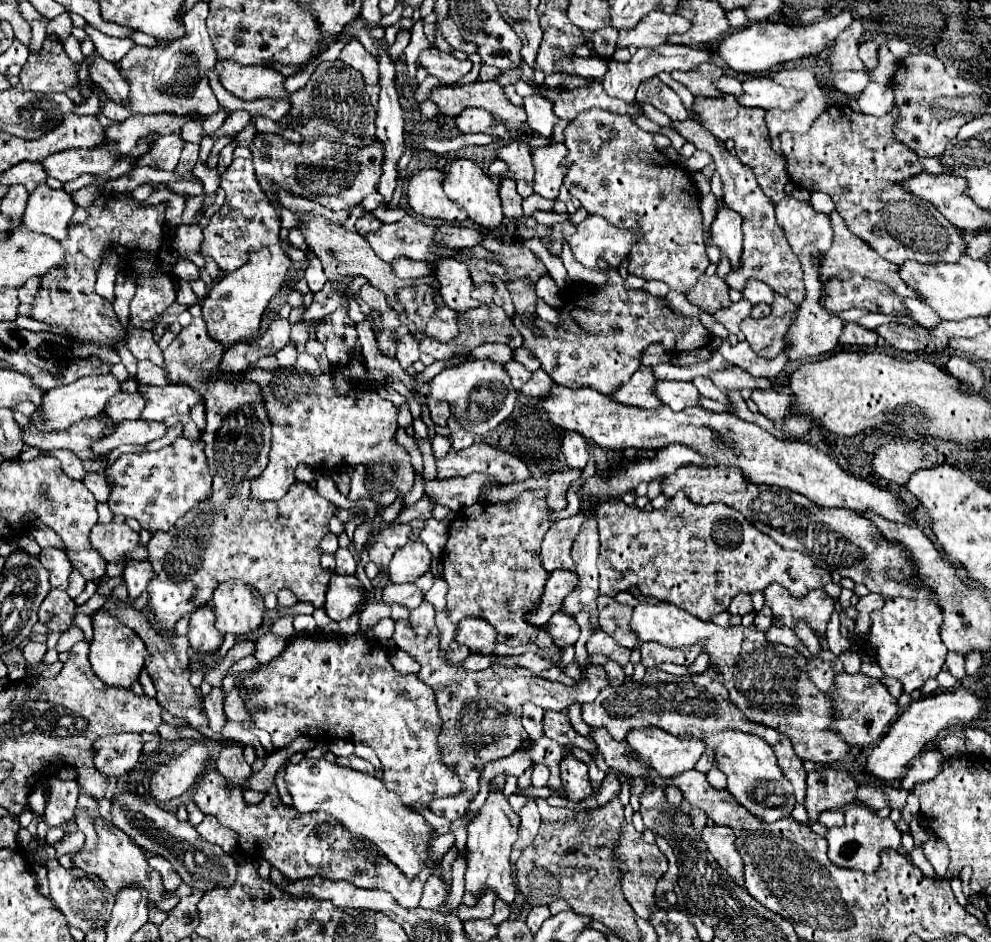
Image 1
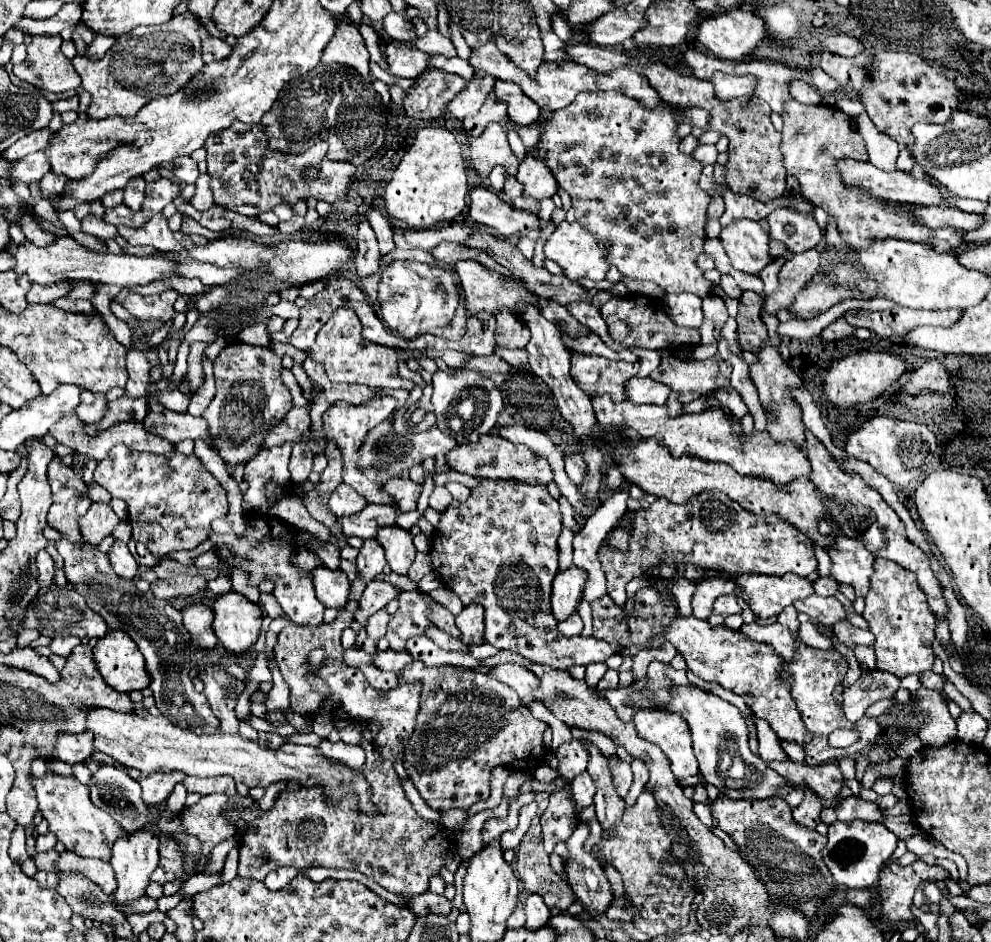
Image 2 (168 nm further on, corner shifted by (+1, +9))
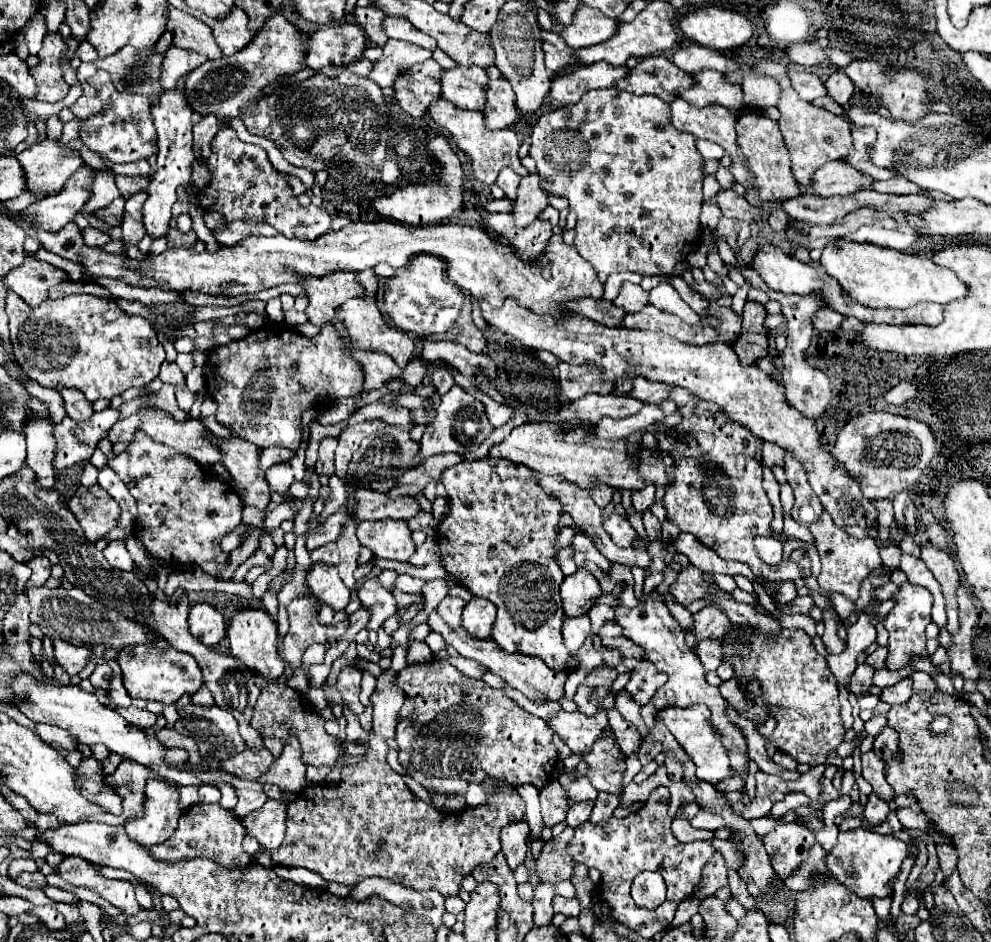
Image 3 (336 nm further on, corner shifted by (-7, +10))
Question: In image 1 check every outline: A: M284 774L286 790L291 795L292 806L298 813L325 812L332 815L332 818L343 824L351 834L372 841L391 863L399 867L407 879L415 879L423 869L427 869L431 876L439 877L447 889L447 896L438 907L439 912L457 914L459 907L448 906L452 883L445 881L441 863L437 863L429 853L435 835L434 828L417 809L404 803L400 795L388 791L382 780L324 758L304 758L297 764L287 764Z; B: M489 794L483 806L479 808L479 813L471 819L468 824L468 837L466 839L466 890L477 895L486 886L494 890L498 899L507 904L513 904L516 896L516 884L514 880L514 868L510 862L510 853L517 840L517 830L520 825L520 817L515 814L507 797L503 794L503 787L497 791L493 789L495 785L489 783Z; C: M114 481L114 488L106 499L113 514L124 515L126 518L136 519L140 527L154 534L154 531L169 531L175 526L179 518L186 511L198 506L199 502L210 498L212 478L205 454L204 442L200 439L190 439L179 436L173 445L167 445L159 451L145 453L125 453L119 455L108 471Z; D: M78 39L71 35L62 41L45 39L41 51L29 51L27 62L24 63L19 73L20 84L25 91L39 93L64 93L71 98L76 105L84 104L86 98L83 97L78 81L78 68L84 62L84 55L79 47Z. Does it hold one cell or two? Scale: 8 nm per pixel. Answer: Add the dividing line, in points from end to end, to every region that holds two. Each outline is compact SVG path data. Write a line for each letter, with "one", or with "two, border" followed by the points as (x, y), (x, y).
A: one
B: one
C: one
D: two, border (63, 42), (62, 47), (66, 53), (79, 65)

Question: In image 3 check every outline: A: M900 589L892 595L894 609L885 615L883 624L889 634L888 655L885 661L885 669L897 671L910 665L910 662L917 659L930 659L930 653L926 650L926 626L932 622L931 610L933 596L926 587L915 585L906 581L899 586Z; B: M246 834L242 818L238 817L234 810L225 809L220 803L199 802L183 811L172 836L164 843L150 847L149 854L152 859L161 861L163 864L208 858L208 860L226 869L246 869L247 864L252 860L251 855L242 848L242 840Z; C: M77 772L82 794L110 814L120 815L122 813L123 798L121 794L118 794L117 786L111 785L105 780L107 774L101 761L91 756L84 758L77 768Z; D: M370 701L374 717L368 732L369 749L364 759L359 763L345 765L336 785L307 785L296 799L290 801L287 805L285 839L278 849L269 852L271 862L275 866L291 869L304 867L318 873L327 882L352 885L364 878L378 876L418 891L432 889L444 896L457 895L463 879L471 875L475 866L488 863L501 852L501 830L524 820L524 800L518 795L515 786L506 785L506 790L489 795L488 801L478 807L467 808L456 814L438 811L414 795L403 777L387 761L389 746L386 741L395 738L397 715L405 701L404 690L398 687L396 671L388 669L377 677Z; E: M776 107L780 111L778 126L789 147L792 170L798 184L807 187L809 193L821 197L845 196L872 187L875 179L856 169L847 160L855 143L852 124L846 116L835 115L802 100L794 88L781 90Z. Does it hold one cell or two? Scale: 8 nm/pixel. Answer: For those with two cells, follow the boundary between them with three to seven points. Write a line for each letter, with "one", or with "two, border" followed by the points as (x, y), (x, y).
A: one
B: one
C: one
D: one
E: two, border (846, 158), (840, 157), (827, 161), (813, 175), (813, 185), (808, 188)

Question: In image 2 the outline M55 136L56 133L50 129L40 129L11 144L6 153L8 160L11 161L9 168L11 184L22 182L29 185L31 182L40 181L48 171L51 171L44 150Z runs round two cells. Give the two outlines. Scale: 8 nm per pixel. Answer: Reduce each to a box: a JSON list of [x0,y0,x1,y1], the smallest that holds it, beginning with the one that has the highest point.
[[6,129,56,161],[9,151,51,184]]

